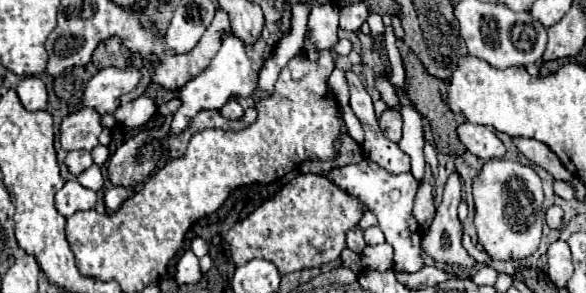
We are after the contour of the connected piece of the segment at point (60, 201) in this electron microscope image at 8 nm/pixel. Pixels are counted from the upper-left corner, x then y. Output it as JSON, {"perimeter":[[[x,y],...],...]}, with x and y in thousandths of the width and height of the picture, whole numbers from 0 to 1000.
{"perimeter":[[[131,614],[111,621],[111,635],[94,662],[94,710],[108,737],[121,737],[131,717],[155,717],[162,710],[162,689],[162,655],[138,635]]]}

